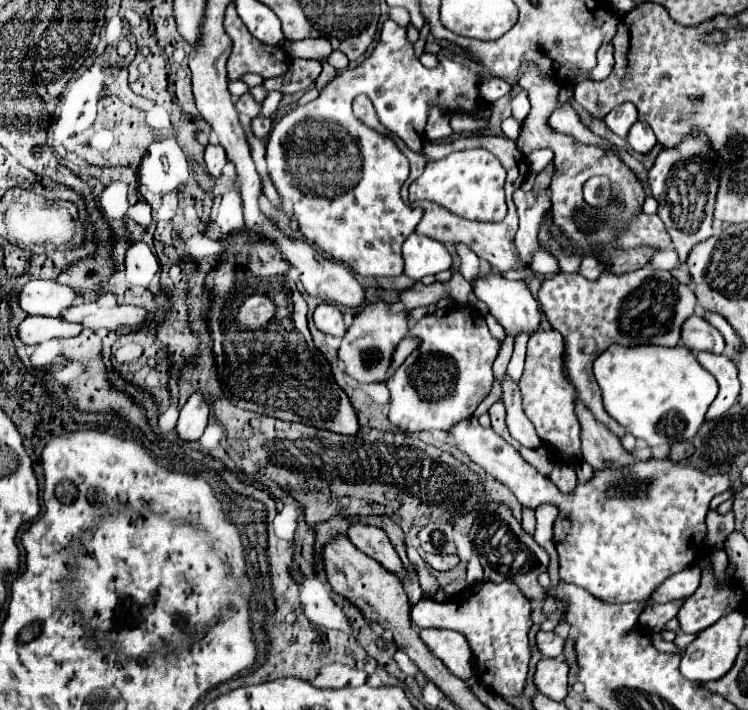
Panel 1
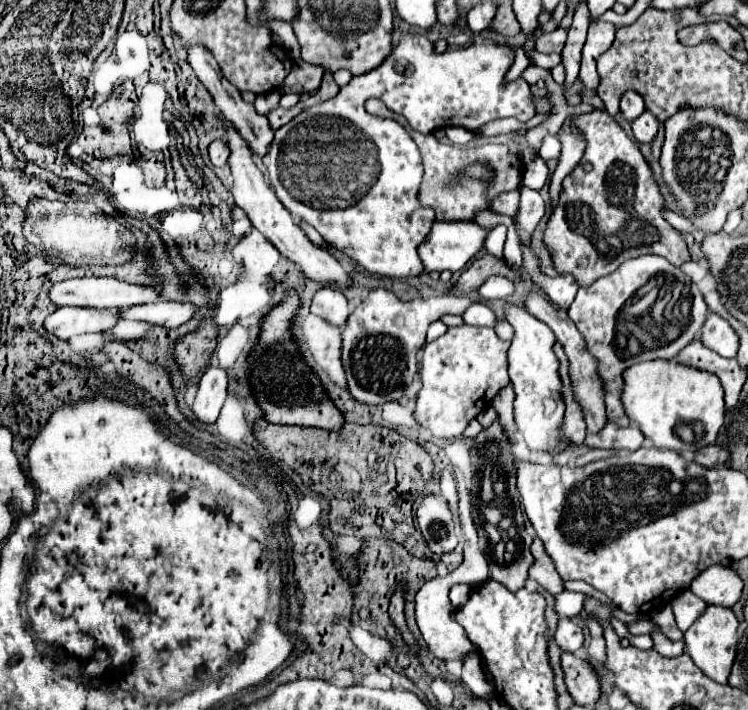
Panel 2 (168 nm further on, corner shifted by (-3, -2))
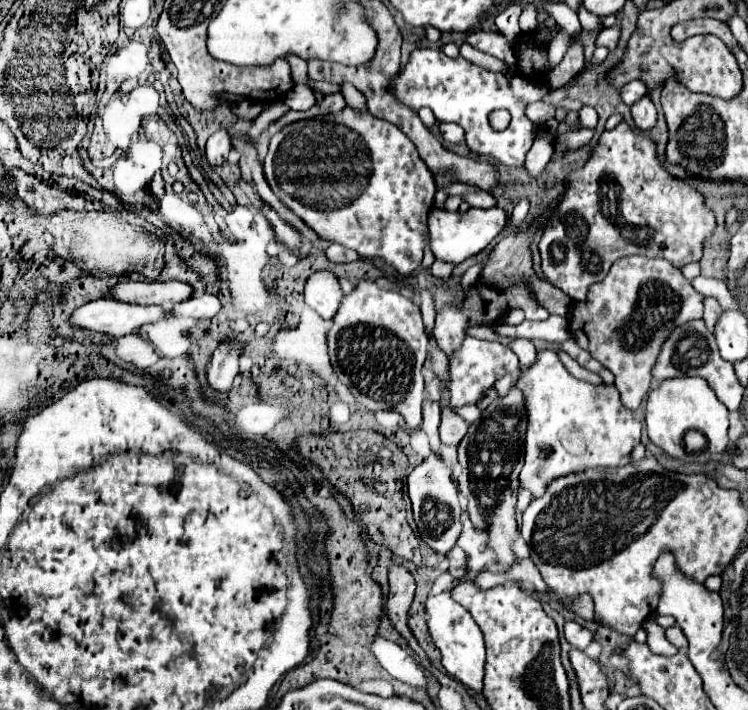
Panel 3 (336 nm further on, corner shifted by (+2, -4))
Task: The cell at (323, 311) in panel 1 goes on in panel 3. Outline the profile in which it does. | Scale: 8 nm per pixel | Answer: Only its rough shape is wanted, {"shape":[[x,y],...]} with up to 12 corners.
{"shape":[[317,271],[305,283],[305,303],[333,319],[343,299],[333,273]]}

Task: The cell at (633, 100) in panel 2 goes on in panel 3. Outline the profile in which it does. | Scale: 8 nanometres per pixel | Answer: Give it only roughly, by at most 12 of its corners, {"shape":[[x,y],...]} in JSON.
{"shape":[[631,81],[621,89],[621,101],[627,107],[637,103],[645,93],[641,81]]}

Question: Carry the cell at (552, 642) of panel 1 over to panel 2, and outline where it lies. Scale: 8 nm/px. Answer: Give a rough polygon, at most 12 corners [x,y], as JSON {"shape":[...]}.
{"shape":[[572,619],[558,623],[554,639],[562,651],[576,653],[584,631]]}

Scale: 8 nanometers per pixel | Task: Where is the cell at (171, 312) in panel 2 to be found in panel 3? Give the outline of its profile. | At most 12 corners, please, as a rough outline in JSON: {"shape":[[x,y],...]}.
{"shape":[[193,295],[171,309],[173,317],[211,319],[221,309],[215,295]]}

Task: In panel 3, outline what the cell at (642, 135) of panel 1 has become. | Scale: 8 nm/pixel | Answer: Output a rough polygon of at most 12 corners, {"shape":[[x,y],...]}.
{"shape":[[647,95],[631,107],[637,129],[657,123],[657,109]]}

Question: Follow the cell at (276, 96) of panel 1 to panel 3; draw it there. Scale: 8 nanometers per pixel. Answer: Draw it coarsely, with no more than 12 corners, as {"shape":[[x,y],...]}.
{"shape":[[295,85],[285,95],[285,105],[307,111],[315,105],[307,85]]}

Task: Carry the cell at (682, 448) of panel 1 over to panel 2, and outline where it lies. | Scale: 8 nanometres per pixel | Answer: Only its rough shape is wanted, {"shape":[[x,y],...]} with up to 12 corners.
{"shape":[[708,445],[696,453],[704,467],[728,465],[730,451]]}

